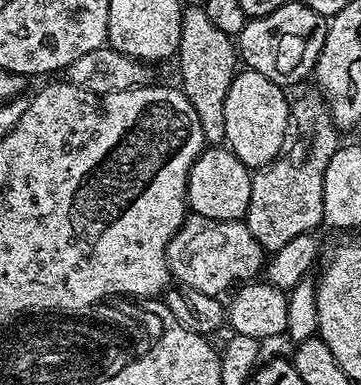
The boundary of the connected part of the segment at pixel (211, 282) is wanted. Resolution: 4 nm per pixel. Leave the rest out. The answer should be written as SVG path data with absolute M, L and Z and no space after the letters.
M191 214L166 246L166 263L170 267L171 276L181 286L221 296L222 291L231 290L230 283L242 285L257 280L263 274L264 252L256 237L252 237L246 228L245 222L236 219L216 221Z

